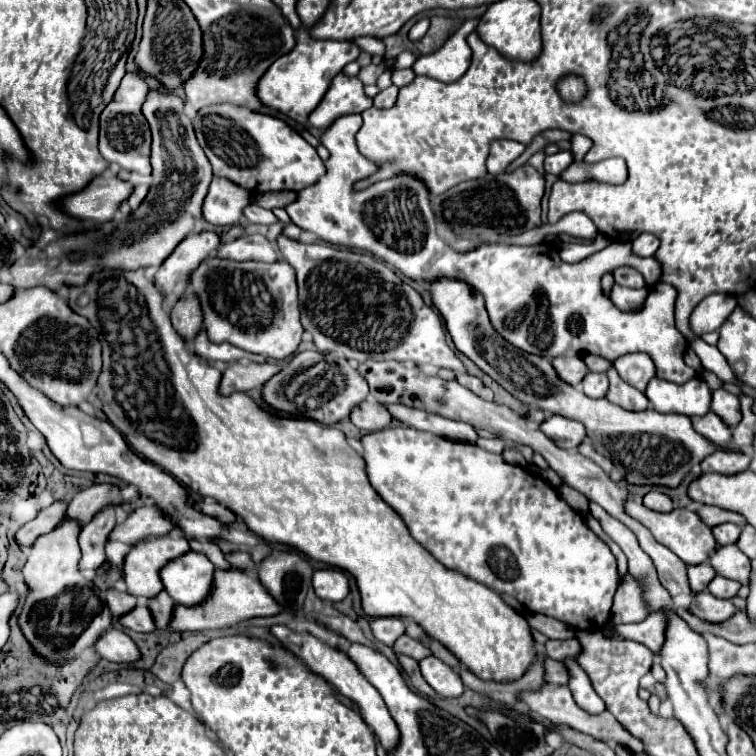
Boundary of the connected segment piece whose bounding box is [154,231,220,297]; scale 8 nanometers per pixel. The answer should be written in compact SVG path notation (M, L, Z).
M202 231L202 233L190 233L184 241L180 241L180 245L172 251L172 255L160 265L158 273L154 275L154 283L158 287L162 287L162 293L168 295L170 291L174 295L184 295L186 289L188 289L188 281L190 281L190 275L194 273L194 269L204 261L208 259L220 245L220 235L214 233L214 231Z

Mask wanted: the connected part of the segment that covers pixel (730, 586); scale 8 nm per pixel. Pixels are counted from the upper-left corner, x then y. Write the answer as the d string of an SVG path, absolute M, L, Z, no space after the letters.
M716 575L714 581L708 585L708 591L710 591L714 597L732 599L732 597L738 593L740 587L742 587L742 585L740 585L738 581L734 581L734 579L726 579L726 577L722 577L722 575Z

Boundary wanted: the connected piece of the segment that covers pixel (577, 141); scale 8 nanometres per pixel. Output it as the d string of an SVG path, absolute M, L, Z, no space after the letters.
M574 135L574 137L572 137L572 153L574 153L574 161L582 161L590 147L592 147L592 141L590 141L588 137L584 137L584 135Z

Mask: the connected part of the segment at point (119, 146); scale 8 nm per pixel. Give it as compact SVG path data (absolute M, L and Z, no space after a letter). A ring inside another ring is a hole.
M126 73L122 83L118 85L118 91L114 93L114 99L106 105L106 109L100 115L100 153L108 163L118 163L122 169L150 175L150 129L148 121L144 119L140 107L144 103L144 97L148 93L148 85L144 75L140 73Z

